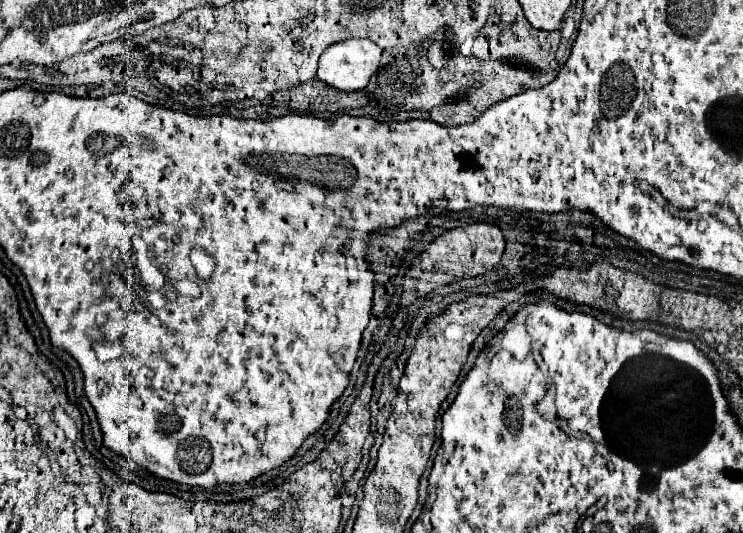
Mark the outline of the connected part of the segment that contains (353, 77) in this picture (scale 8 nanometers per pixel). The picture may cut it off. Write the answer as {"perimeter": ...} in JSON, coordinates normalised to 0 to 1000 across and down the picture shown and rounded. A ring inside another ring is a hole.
{"perimeter":[[[495,73],[444,84],[428,122],[428,148],[458,171],[487,171],[511,122],[514,92]]]}

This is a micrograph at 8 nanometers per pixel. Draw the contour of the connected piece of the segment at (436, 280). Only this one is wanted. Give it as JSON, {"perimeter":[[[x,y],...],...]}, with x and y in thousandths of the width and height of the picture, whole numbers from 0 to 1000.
{"perimeter":[[[633,418],[619,430],[606,430],[590,448],[584,448],[565,478],[557,482],[555,501],[544,516],[544,546],[541,546],[541,572],[549,572],[560,557],[592,538],[611,531],[622,520],[641,520],[659,508],[670,497],[678,475],[678,445],[673,426],[659,418]]]}

